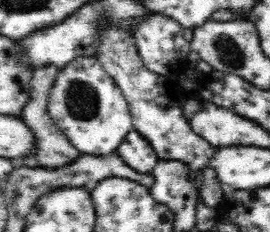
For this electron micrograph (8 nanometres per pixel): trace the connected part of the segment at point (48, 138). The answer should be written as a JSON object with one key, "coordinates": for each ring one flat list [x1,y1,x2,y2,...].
{"coordinates":[[46,65,38,67,33,71,32,79,30,79,30,85,28,87,28,105,24,107,22,117,20,117,20,119,30,127,30,131,32,131,34,137,36,137,38,163,44,165,44,167,60,167,60,165,72,163,76,157,80,157,80,151,70,145,70,141,64,137,64,133,54,125,54,121,52,121,52,117,50,117,50,112,48,111,50,92,59,70,60,69,55,65]]}

